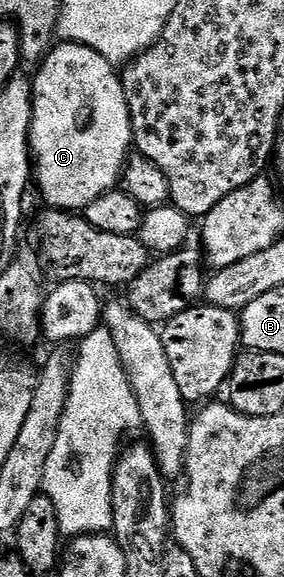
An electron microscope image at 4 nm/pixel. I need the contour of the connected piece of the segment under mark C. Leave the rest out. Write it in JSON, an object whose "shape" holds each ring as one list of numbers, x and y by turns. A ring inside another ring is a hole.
{"shape":[[74,41,55,44,37,69,38,74,32,77,34,110,30,120,32,177,36,185,38,181,38,189,49,208,84,211,121,182,126,159,132,152,134,136,122,78,104,55]]}

